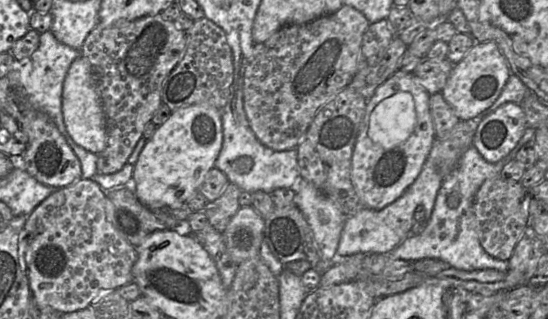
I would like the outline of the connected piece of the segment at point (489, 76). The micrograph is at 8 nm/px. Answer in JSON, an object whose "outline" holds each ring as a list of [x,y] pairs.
{"outline":[[[475,42],[464,58],[454,65],[441,93],[460,120],[472,119],[496,101],[510,74],[507,60],[496,42]]]}

